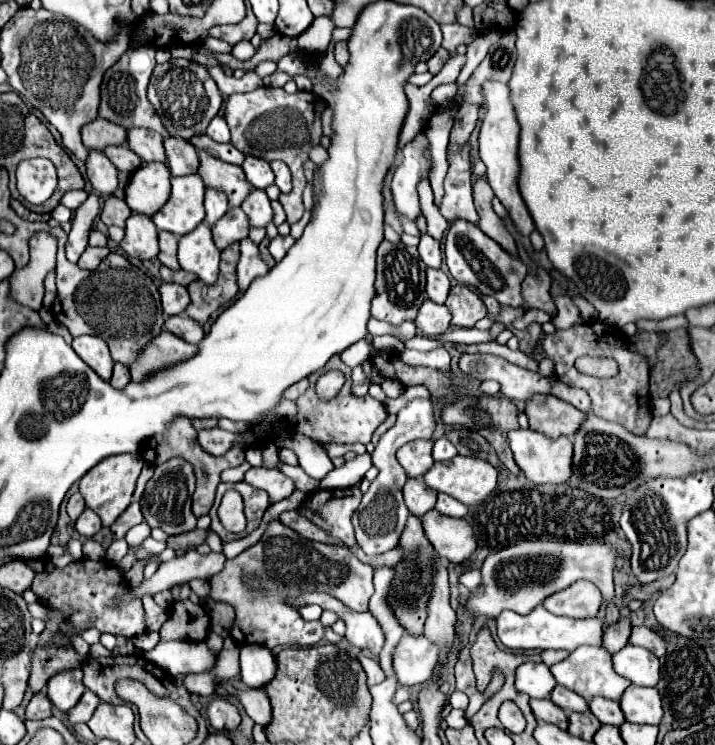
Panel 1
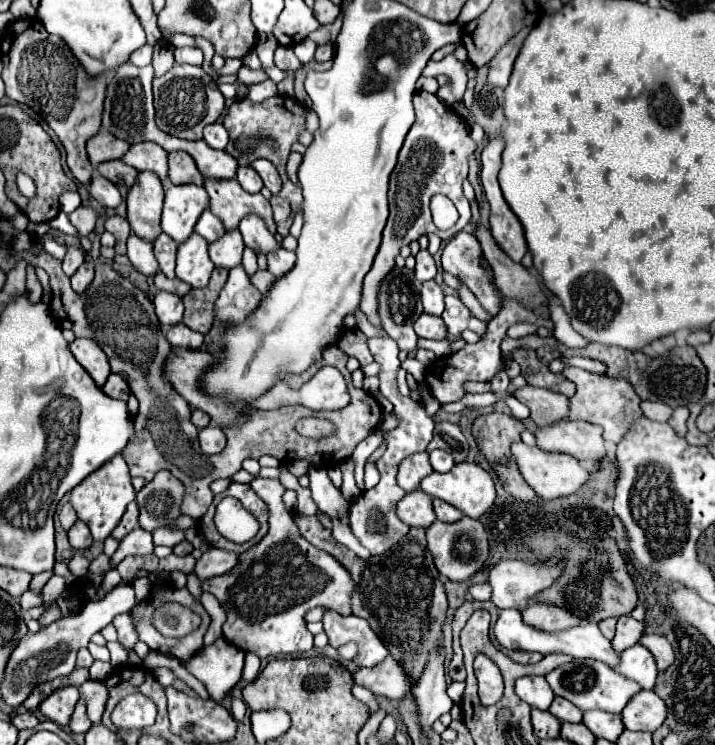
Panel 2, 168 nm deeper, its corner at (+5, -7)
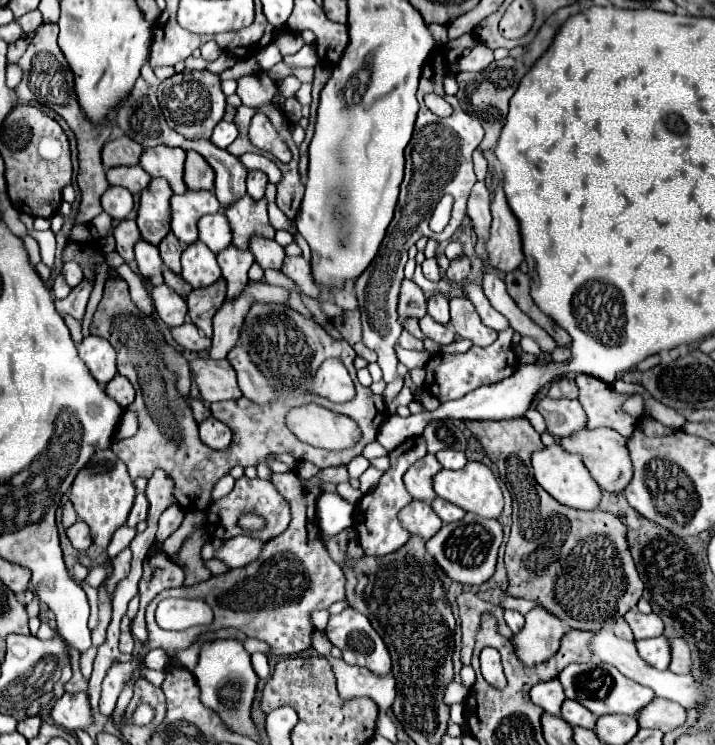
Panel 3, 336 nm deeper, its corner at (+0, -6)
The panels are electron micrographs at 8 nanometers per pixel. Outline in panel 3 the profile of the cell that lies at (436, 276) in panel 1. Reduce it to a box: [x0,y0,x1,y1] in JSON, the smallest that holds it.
[427,292,449,324]

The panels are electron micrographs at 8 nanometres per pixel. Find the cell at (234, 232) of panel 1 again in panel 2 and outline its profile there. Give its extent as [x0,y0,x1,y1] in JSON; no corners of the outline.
[210,231,244,269]

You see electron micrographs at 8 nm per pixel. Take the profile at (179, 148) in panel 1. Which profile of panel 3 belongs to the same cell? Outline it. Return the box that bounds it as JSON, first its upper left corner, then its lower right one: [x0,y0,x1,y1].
[185,152,213,190]

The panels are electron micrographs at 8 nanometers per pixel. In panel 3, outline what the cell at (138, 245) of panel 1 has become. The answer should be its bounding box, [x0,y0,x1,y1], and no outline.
[135,240,163,286]

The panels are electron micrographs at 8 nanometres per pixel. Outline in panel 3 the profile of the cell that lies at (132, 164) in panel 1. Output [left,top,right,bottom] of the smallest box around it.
[107,166,151,194]

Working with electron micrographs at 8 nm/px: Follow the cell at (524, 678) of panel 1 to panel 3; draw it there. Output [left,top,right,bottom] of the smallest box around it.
[529,678,565,716]

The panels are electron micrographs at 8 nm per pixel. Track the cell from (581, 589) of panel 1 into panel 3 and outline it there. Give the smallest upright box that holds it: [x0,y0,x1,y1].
[513,606,569,666]

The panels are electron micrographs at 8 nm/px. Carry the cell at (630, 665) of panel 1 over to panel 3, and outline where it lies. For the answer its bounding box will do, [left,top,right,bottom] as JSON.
[637,636,671,670]

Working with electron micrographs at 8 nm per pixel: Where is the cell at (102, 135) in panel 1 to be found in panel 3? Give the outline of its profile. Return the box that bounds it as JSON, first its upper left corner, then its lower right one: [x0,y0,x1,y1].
[101,136,143,170]

